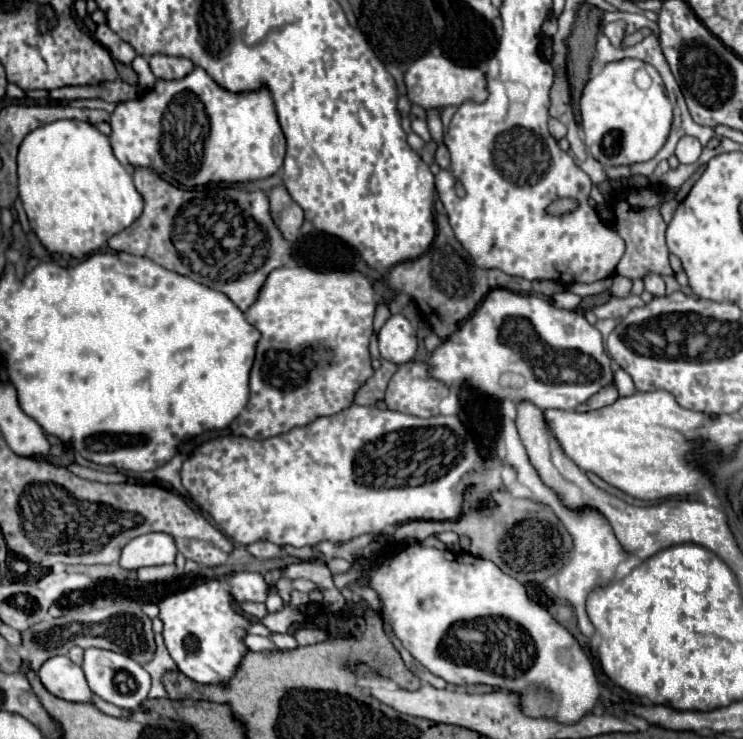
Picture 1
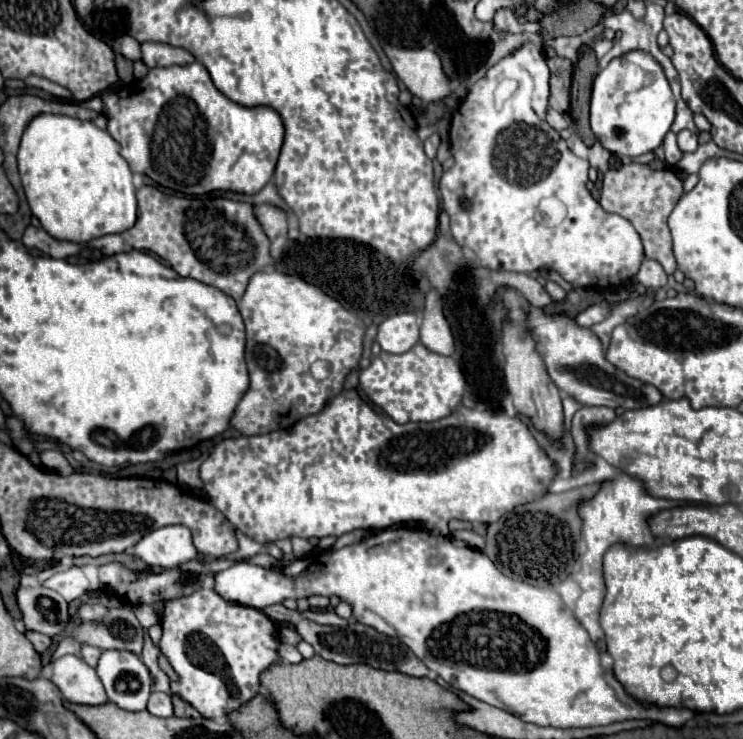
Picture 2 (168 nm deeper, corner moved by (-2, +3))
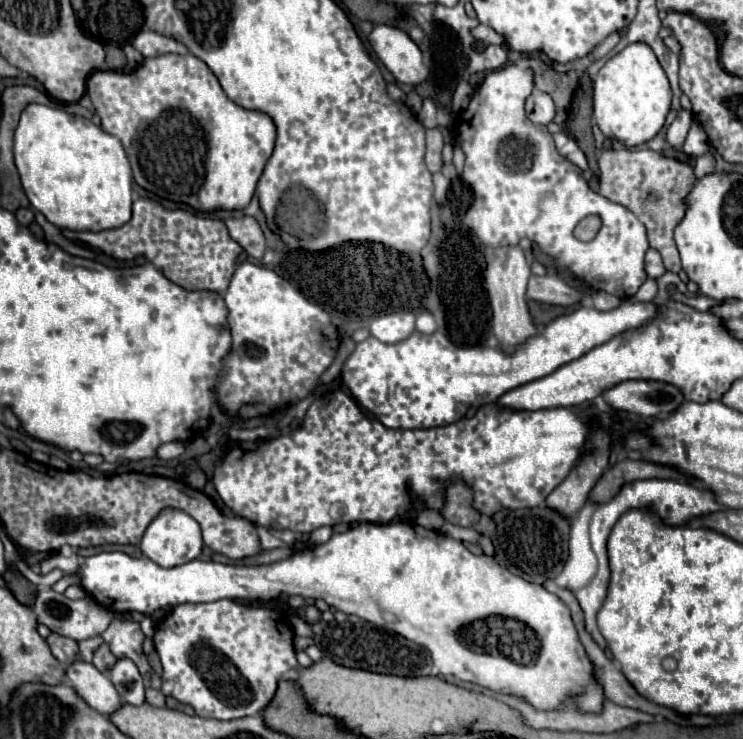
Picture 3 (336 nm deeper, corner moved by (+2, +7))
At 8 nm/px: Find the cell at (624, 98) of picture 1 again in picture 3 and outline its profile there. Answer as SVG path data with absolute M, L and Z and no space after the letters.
M631 43L611 57L593 81L593 117L609 139L621 141L625 147L637 147L653 139L671 109L669 79L647 43Z

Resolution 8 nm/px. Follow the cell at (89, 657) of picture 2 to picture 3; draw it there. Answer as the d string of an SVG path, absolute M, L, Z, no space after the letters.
M103 645L103 647L99 647L97 651L95 651L95 657L93 657L93 665L101 671L101 673L109 673L111 669L113 669L113 665L117 663L117 657L107 649L107 645Z

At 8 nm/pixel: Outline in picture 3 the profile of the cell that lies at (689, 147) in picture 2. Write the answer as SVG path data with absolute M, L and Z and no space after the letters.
M681 109L679 115L675 117L675 121L673 121L673 123L667 127L667 131L665 131L665 139L667 139L667 143L669 143L671 147L679 149L679 147L685 143L685 137L687 137L687 133L689 133L691 123L693 123L693 115L691 115L691 111Z

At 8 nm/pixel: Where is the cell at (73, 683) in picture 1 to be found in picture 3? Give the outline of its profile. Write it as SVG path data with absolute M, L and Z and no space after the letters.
M77 661L75 665L69 665L67 681L71 681L75 691L103 715L111 715L123 707L123 699L111 679L95 669L93 663Z

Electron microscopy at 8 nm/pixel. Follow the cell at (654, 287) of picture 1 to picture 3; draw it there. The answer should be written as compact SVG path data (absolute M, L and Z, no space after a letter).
M655 249L647 251L647 255L645 255L645 269L647 269L647 275L651 279L659 279L665 273L665 265L663 265L663 259L661 259L659 251L655 251Z

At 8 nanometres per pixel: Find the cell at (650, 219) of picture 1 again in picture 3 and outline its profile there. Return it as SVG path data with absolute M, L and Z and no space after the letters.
M605 149L599 157L599 169L601 169L599 193L609 201L627 207L633 215L637 215L637 219L647 229L649 245L661 253L667 271L679 273L681 259L673 239L673 231L685 217L687 211L685 199L697 181L693 167L679 159L665 157L663 153L653 149L637 149L637 151Z

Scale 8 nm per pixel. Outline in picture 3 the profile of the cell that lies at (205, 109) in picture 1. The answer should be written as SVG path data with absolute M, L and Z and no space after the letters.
M169 53L143 59L131 73L93 71L87 79L87 93L101 117L103 131L121 139L139 187L153 195L157 195L157 189L169 191L169 201L189 205L201 213L239 211L249 205L263 167L273 153L275 125L269 115L233 103L199 57Z

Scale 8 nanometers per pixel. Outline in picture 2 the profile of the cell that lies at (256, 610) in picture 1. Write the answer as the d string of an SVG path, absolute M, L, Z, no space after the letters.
M269 605L265 609L265 615L275 621L275 623L291 623L299 635L303 637L303 641L307 641L317 655L321 655L323 659L335 661L335 663L343 663L343 665L351 665L351 663L367 663L371 667L377 669L385 669L385 671L401 671L413 677L425 677L427 675L427 667L423 665L423 661L419 661L411 649L407 649L407 645L403 645L399 639L387 637L371 627L365 627L361 623L349 623L347 627L331 627L331 625L317 625L305 617L301 617L299 611L289 611L283 605Z

